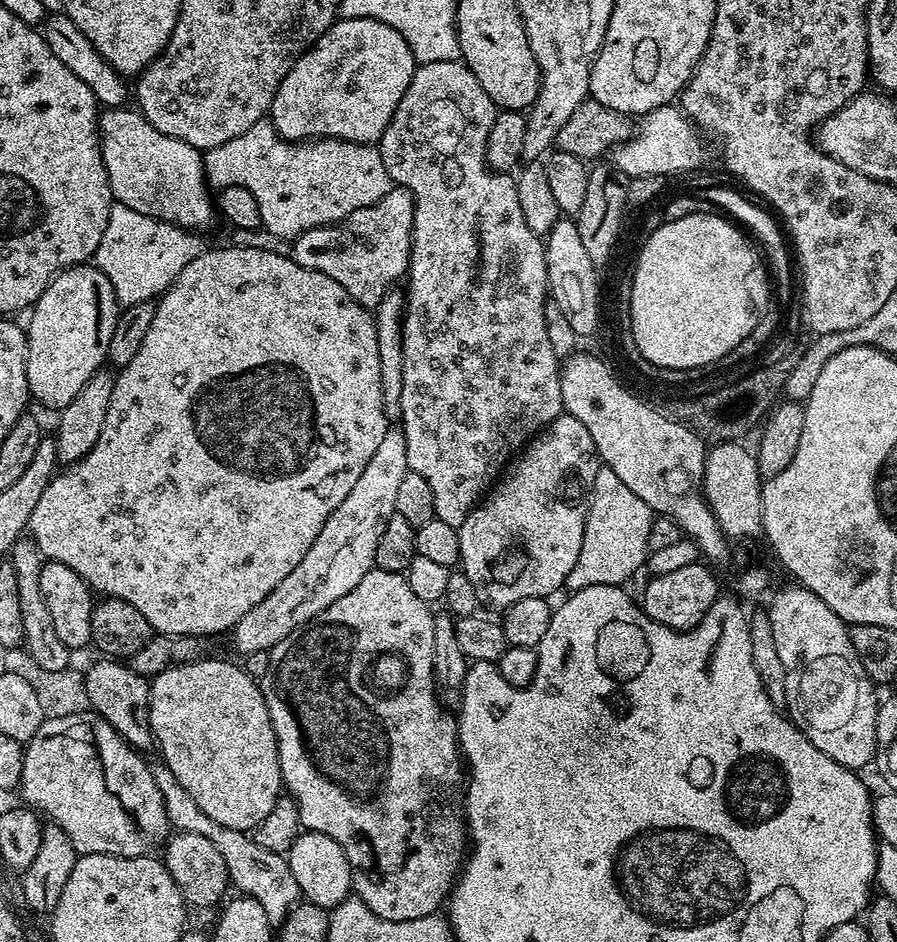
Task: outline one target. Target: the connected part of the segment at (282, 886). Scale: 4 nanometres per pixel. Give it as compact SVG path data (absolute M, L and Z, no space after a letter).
M153 763L151 769L154 782L158 782L158 790L162 790L162 802L166 806L169 825L176 832L193 832L202 834L202 838L210 838L210 842L214 842L214 850L218 850L218 854L222 854L222 862L226 862L231 887L236 888L237 893L258 901L273 926L283 924L293 906L302 900L300 887L298 882L294 882L294 874L290 874L287 859L279 852L266 850L266 846L259 844L249 833L230 830L230 826L222 826L222 822L214 822L214 818L202 814L198 802L194 802L190 794L182 790L178 778L174 778L164 763Z

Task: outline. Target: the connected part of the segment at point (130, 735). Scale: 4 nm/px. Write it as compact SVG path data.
M100 658L84 672L84 686L91 711L97 712L102 719L110 722L110 726L114 726L114 730L127 744L132 745L137 750L153 747L154 737L152 728L148 724L148 689L150 684L145 677L137 676L131 666L119 659Z

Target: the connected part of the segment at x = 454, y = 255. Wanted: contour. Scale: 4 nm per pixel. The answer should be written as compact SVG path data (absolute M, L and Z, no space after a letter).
M430 62L419 65L406 90L402 102L390 118L390 126L378 142L382 162L390 174L393 185L410 190L414 202L412 215L412 259L408 261L406 281L406 303L402 338L403 383L401 408L402 416L398 423L404 429L406 438L406 462L408 470L422 474L430 485L430 494L434 494L435 519L446 522L446 526L459 529L462 522L480 503L482 497L493 487L494 481L505 471L506 465L527 445L537 432L547 428L550 421L564 412L562 402L562 382L560 381L561 361L550 346L550 334L546 334L546 314L544 305L549 299L548 267L544 253L544 240L530 226L526 226L526 217L522 215L522 206L518 203L518 190L515 179L506 172L493 172L486 162L486 138L490 138L490 126L494 126L497 114L496 103L482 90L482 82L462 62Z

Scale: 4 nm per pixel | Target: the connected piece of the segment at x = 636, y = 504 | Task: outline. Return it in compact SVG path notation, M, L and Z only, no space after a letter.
M600 467L594 478L592 494L588 497L588 513L582 534L582 550L578 550L578 562L570 570L566 585L569 593L586 586L603 584L627 585L627 580L639 568L645 567L648 558L648 539L654 514L642 498L637 498L614 470Z

